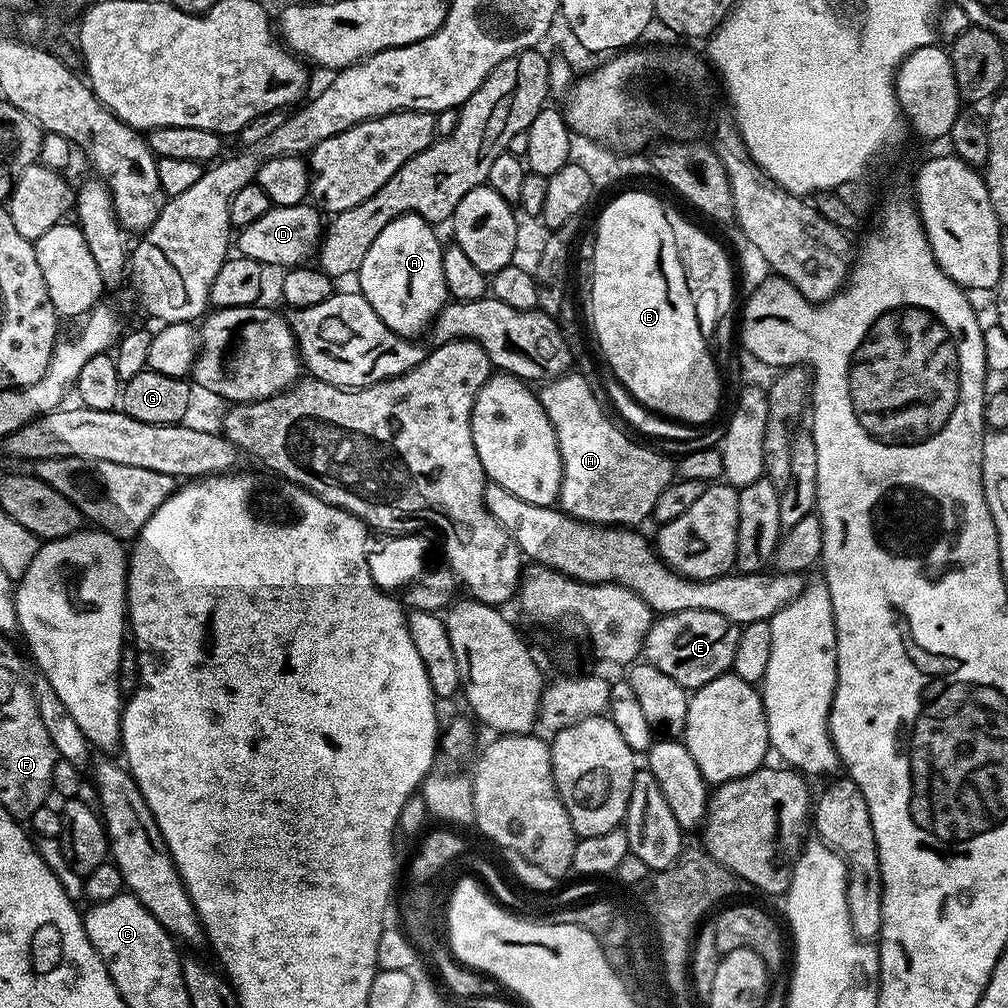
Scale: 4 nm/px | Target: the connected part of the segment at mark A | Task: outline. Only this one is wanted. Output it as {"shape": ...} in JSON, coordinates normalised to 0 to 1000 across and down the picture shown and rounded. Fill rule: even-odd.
{"shape":[[[396,214],[371,236],[359,256],[355,289],[371,304],[371,312],[396,333],[417,335],[420,329],[422,332],[433,313],[445,301],[442,276],[438,276],[440,248],[433,230],[434,227],[417,214]]]}

